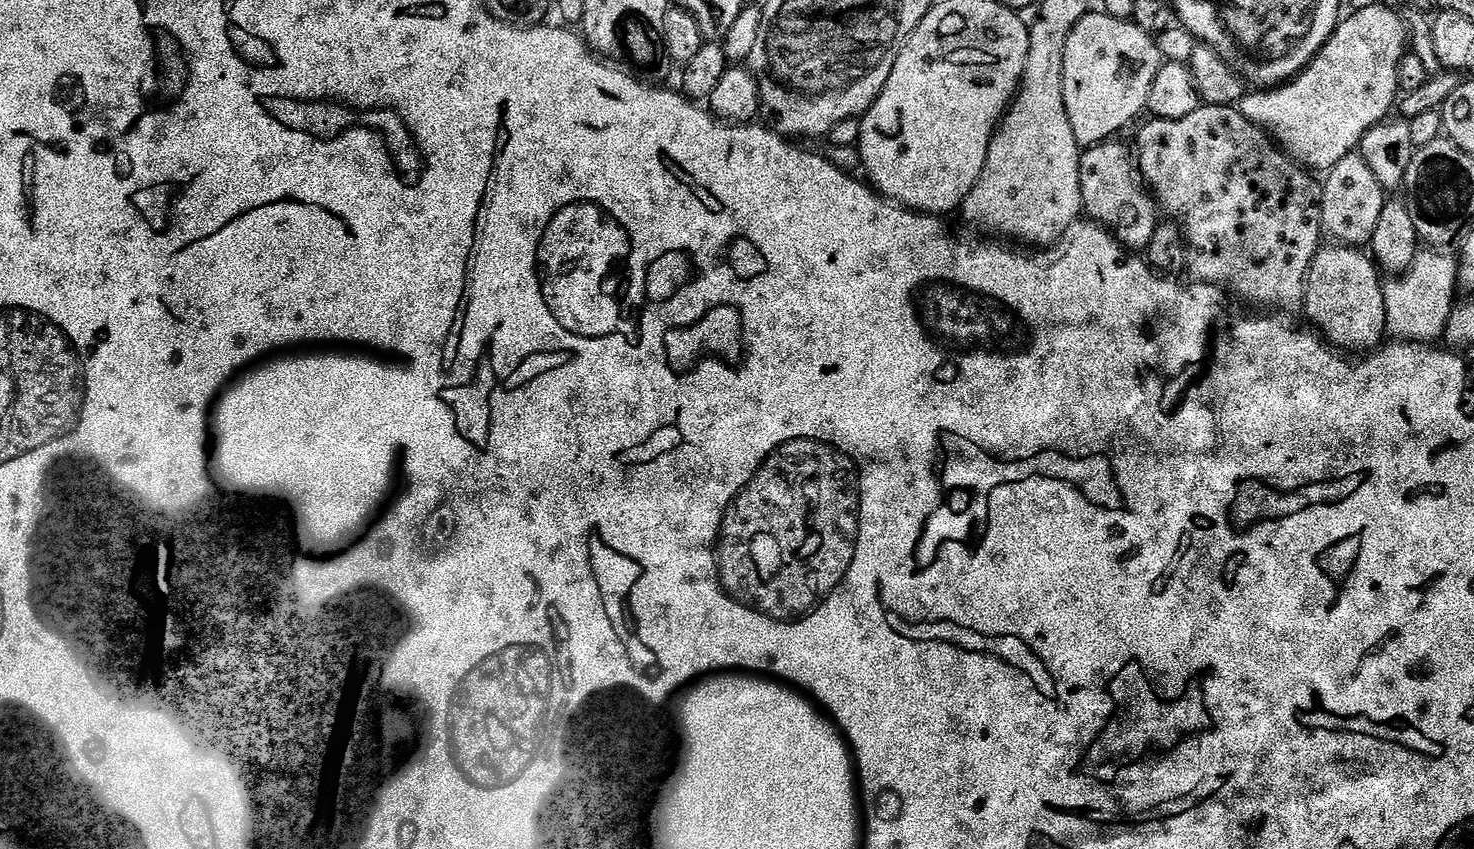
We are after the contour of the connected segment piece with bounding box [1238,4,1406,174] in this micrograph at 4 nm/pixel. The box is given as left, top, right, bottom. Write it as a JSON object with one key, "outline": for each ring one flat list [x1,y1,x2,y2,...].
{"outline":[[1384,4,1358,9,1349,15,1341,19,1320,53,1296,79,1271,90,1249,91,1238,105,1249,122,1264,129,1297,164,1316,174,1328,173,1342,158,1353,155,1364,135,1381,123,1391,113,1388,112,1391,108,1393,111,1400,92,1398,66,1406,54,1405,21,1400,21,1399,14,1391,12]]}

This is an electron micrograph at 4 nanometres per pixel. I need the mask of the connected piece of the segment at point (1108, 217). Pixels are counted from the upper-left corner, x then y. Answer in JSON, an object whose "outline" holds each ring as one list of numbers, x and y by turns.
{"outline":[[1105,142,1085,147,1080,154,1080,193,1083,211,1089,221,1107,228,1121,248,1133,254,1143,253,1154,238,1158,223,1155,200,1146,191,1133,153,1124,144]]}

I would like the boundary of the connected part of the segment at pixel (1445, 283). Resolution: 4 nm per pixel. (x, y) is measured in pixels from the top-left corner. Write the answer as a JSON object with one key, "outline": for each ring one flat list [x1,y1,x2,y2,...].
{"outline":[[1420,250,1406,271,1389,280,1383,285,1387,335,1396,342,1435,345,1447,330,1447,320,1458,300,1457,261,1440,252]]}

